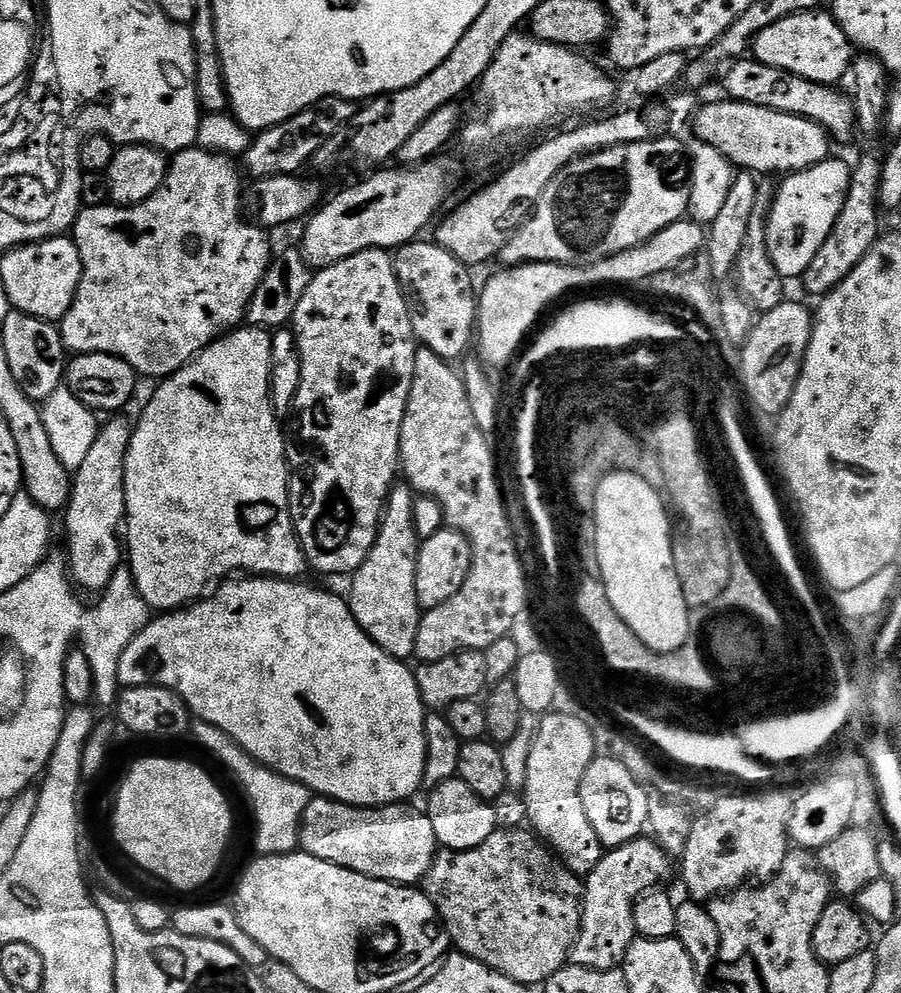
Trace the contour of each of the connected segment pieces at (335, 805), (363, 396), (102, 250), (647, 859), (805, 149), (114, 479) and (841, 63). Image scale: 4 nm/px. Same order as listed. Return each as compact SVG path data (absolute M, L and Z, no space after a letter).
M327 798L309 799L300 819L299 847L314 858L342 866L401 886L416 886L428 875L438 845L427 811L408 808L407 803L386 804L379 808L358 808Z
M371 248L370 250L362 250L358 254L354 254L350 258L346 258L342 262L338 262L329 268L321 268L315 273L310 282L310 286L306 286L306 294L302 294L302 302L298 302L298 310L294 310L294 318L292 319L291 329L296 334L296 345L300 351L302 358L302 382L298 386L298 394L294 405L294 415L291 417L292 432L290 428L290 439L287 441L288 449L288 466L290 472L290 491L288 494L288 504L292 507L292 524L296 528L296 537L300 540L300 545L304 547L304 557L307 558L309 565L313 569L317 568L320 572L325 572L328 576L344 576L355 574L362 566L362 562L366 562L366 558L370 554L370 550L376 541L376 535L380 533L380 518L384 515L384 510L388 502L388 494L392 491L398 480L398 469L400 468L400 431L402 430L402 422L406 414L406 406L408 405L408 395L410 394L410 386L414 378L414 362L418 351L418 341L414 330L412 329L412 319L408 313L408 303L404 297L404 291L400 289L400 280L396 277L396 266L394 256L391 251L382 248Z
M199 146L187 148L185 152L175 153L171 157L162 186L158 186L156 193L140 204L113 206L111 203L106 203L81 207L80 215L76 217L70 235L82 254L84 269L74 302L58 324L60 337L64 340L64 347L69 353L105 352L111 356L122 357L141 377L167 378L195 358L199 352L203 352L215 340L233 331L247 317L250 298L254 298L254 290L258 290L269 264L274 259L274 247L272 248L271 242L268 241L269 233L259 223L251 224L250 221L240 217L240 211L244 208L244 184L240 181L241 169L238 164L236 169L236 164L237 161L233 157L221 152L208 151Z
M637 837L630 843L609 849L598 866L588 873L581 901L581 928L569 961L579 968L617 969L636 939L635 901L661 887L672 872L672 860L653 839Z
M721 98L713 104L697 107L690 125L696 131L695 139L702 144L714 146L737 169L753 174L801 172L829 159L830 137L822 126L794 114L780 113L766 106L750 105L746 102Z
M116 414L111 418L105 419L100 424L100 433L94 438L94 446L90 446L90 451L86 453L86 459L81 464L75 465L74 475L70 480L70 495L66 505L64 516L64 528L68 531L68 556L66 555L66 568L70 573L70 579L77 589L85 588L88 592L96 592L95 594L103 593L114 578L114 574L122 567L122 525L125 523L124 518L124 467L126 466L126 454L130 446L130 438L132 437L133 421L127 420L124 414Z
M817 10L814 12L799 12L790 18L782 18L782 22L774 22L774 26L766 26L762 34L756 36L756 41L752 43L751 55L758 63L766 66L778 67L790 74L800 75L810 82L819 84L839 85L840 79L849 75L854 59L854 45L849 40L847 34L840 29L840 23L836 21L827 11Z

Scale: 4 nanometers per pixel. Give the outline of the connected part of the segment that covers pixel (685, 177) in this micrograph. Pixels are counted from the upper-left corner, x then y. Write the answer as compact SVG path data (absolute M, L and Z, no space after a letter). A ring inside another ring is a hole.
M664 136L660 140L634 142L626 146L614 146L610 150L595 152L566 165L552 179L550 186L527 222L522 225L513 240L499 254L501 265L555 264L581 265L585 262L604 260L616 252L625 252L645 244L666 226L685 219L690 198L690 160L686 155L683 139Z

